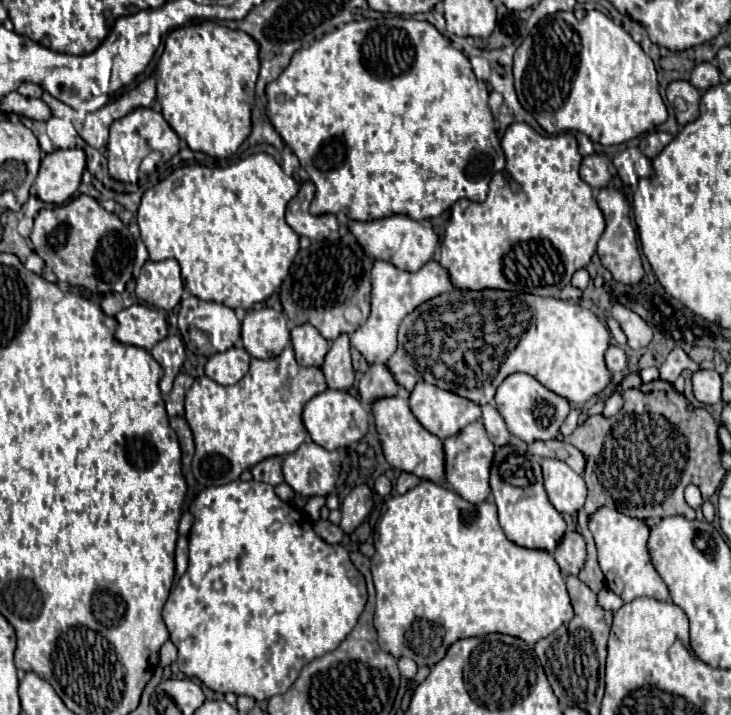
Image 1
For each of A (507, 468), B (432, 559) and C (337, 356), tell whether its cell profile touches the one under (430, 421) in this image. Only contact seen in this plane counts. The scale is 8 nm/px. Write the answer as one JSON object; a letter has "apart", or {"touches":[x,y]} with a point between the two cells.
{"A":"apart","B":"apart","C":"apart"}

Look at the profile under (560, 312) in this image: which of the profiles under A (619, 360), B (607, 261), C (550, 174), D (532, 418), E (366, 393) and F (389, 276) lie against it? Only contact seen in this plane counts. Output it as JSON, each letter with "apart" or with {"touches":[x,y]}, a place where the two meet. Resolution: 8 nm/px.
{"A":{"touches":[605,360]},"B":"apart","C":{"touches":[505,290]},"D":{"touches":[537,381]},"E":{"touches":[393,377]},"F":{"touches":[409,313]}}

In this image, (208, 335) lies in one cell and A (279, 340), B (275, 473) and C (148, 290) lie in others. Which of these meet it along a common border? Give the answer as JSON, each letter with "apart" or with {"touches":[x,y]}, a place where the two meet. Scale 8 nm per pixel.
{"A":{"touches":[240,329]},"B":"apart","C":{"touches":[180,299]}}

